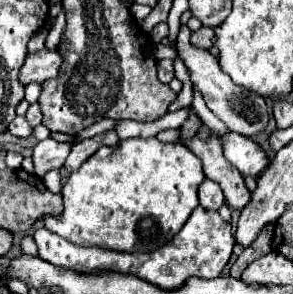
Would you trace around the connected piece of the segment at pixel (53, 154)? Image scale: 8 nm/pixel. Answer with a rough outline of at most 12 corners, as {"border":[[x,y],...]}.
{"border":[[38,141],[32,151],[34,169],[44,177],[60,169],[70,153],[70,143]]}

